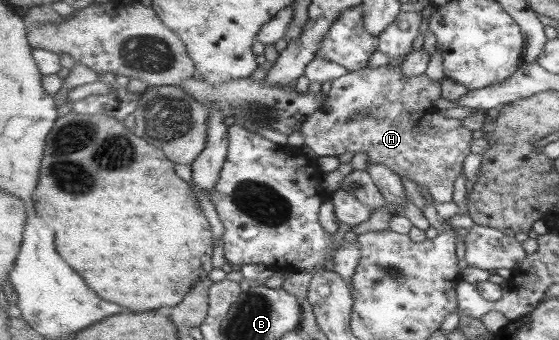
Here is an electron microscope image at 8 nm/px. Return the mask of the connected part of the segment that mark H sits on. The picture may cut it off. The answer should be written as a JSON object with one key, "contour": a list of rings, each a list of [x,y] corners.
{"contour":[[[402,65],[369,66],[357,72],[350,71],[332,82],[326,103],[301,129],[304,151],[314,151],[318,157],[366,152],[369,163],[380,163],[400,177],[414,181],[420,189],[427,189],[436,203],[450,203],[454,195],[454,183],[464,171],[466,157],[472,153],[472,131],[464,127],[460,119],[444,117],[434,107],[434,101],[442,95],[441,81],[432,81],[426,74],[408,79],[402,75],[402,71]]]}

